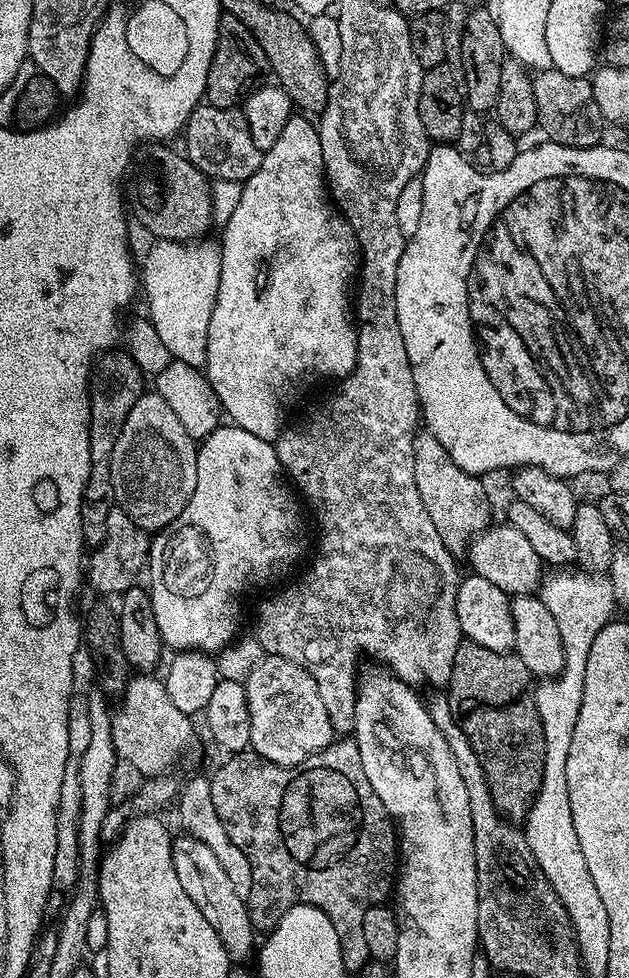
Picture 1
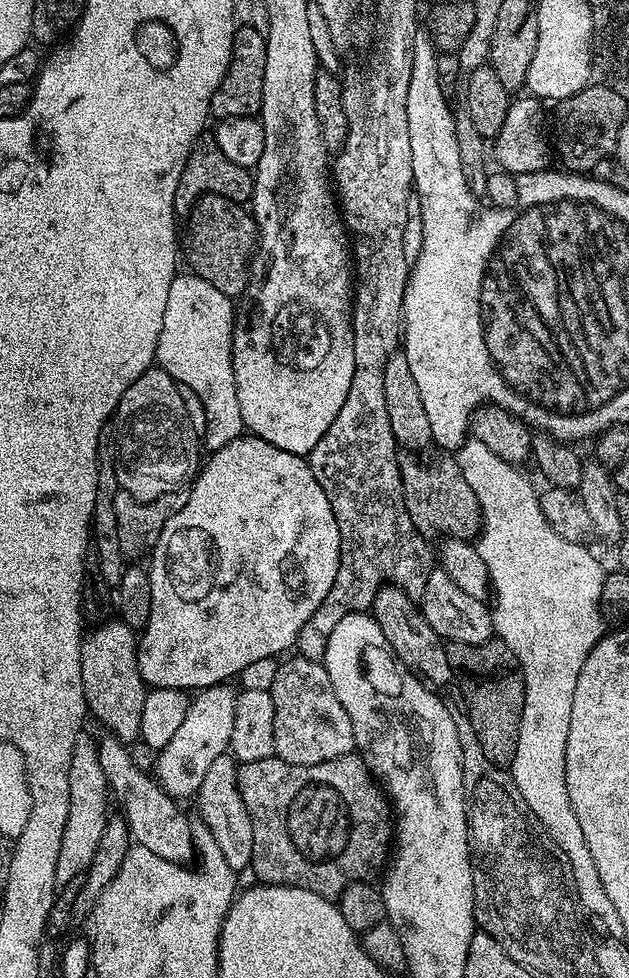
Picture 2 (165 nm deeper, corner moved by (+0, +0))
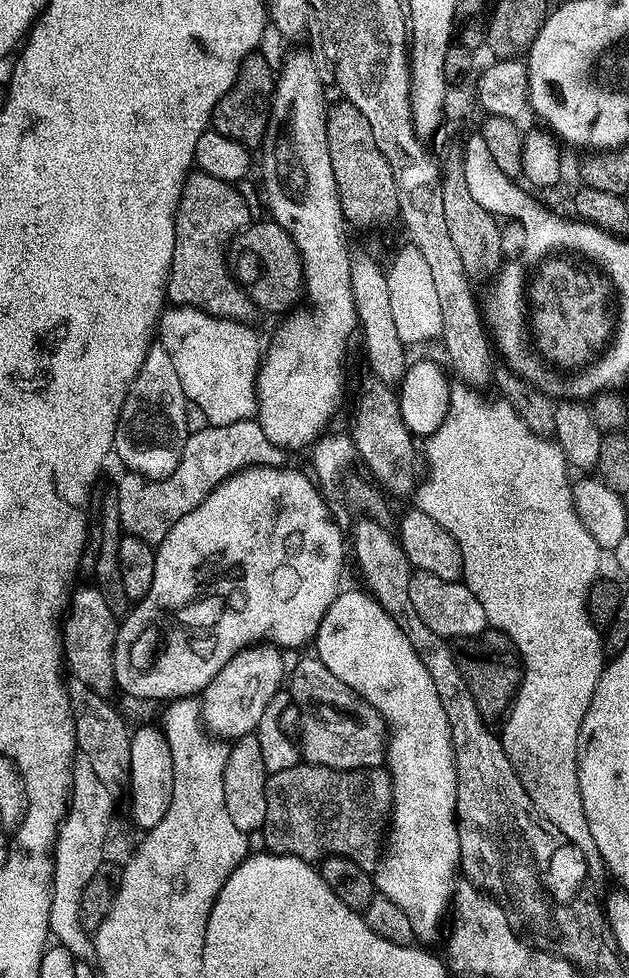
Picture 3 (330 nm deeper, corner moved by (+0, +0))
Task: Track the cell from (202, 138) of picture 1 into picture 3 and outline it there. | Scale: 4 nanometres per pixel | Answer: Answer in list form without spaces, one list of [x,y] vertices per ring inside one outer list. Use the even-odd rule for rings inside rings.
[[[199,170],[188,173],[176,207],[174,254],[168,271],[166,296],[173,305],[200,308],[211,316],[247,321],[254,312],[252,300],[232,277],[226,259],[230,239],[253,223],[252,208],[235,183]]]

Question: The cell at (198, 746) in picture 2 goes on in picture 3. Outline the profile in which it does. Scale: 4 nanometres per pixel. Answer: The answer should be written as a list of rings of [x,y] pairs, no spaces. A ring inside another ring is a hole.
[[[261,642],[234,654],[234,658],[230,658],[230,662],[226,662],[226,666],[214,674],[212,681],[198,696],[199,719],[213,737],[231,742],[255,733],[262,718],[262,710],[266,710],[270,698],[281,691],[286,680],[286,664],[284,668],[280,656],[281,649]]]

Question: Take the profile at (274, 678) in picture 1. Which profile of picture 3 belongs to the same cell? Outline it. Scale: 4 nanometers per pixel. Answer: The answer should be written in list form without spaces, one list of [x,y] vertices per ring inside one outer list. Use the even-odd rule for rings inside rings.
[[[315,655],[304,656],[296,665],[291,665],[290,675],[286,680],[286,688],[290,693],[291,703],[300,711],[300,736],[298,747],[303,759],[310,764],[321,764],[327,768],[359,768],[367,770],[378,768],[386,760],[386,725],[378,710],[370,706],[370,702],[361,700],[359,694],[350,690]]]

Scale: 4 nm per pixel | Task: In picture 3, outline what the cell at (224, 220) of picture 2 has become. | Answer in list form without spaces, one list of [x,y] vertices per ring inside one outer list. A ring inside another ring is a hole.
[[[275,219],[259,220],[249,224],[228,244],[226,259],[232,277],[259,311],[261,308],[264,312],[284,314],[297,303],[296,298],[301,297],[304,266],[300,262],[298,245],[288,236],[288,231]]]

